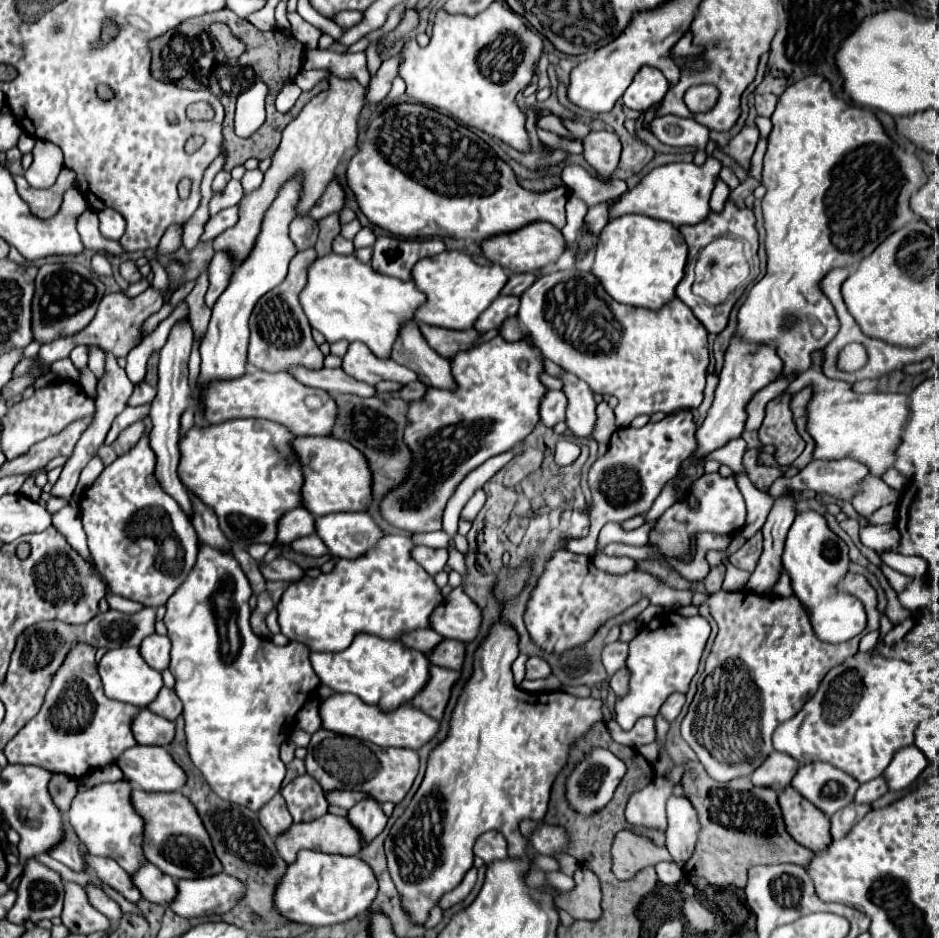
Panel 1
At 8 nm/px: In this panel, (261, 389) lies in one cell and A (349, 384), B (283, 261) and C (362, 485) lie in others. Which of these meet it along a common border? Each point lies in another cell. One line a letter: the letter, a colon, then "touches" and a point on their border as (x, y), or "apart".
A: touches (309, 385)
B: touches (226, 380)
C: touches (313, 435)

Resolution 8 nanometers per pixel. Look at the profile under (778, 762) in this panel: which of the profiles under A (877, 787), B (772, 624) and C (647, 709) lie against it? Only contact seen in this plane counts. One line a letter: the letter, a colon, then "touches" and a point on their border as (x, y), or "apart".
A: apart
B: touches (761, 763)
C: apart

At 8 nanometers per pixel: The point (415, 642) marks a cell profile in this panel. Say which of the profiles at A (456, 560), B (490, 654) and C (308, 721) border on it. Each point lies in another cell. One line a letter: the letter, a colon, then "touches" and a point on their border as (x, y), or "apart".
A: apart
B: apart
C: apart

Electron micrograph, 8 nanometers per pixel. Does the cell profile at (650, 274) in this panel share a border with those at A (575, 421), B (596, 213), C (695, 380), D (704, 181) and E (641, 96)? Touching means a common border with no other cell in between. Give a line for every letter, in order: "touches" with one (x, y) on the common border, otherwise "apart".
A: apart
B: touches (602, 228)
C: touches (625, 303)
D: touches (647, 216)
E: apart

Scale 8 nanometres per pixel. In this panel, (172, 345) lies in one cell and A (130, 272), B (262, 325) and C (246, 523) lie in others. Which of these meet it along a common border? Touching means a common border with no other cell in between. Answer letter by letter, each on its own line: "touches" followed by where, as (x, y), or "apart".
A: apart
B: apart
C: touches (178, 465)

